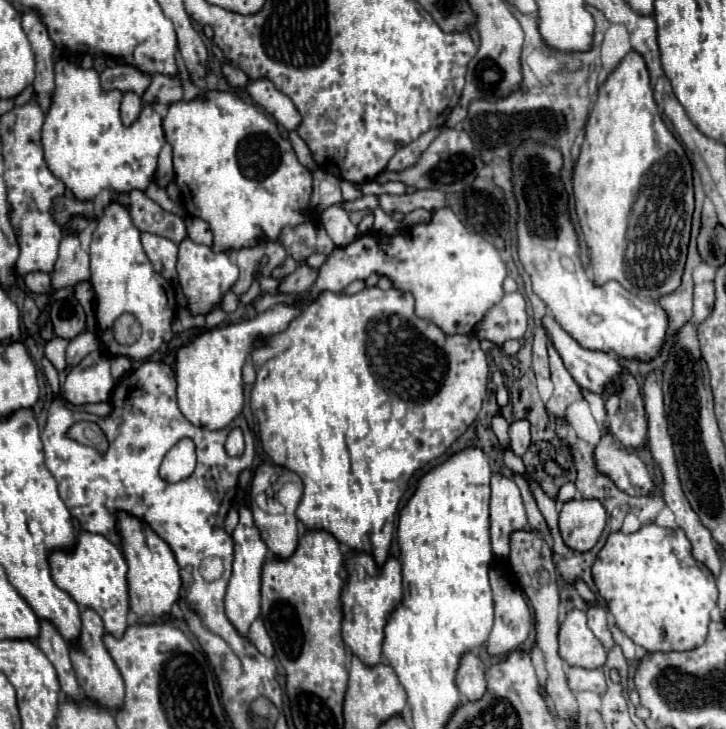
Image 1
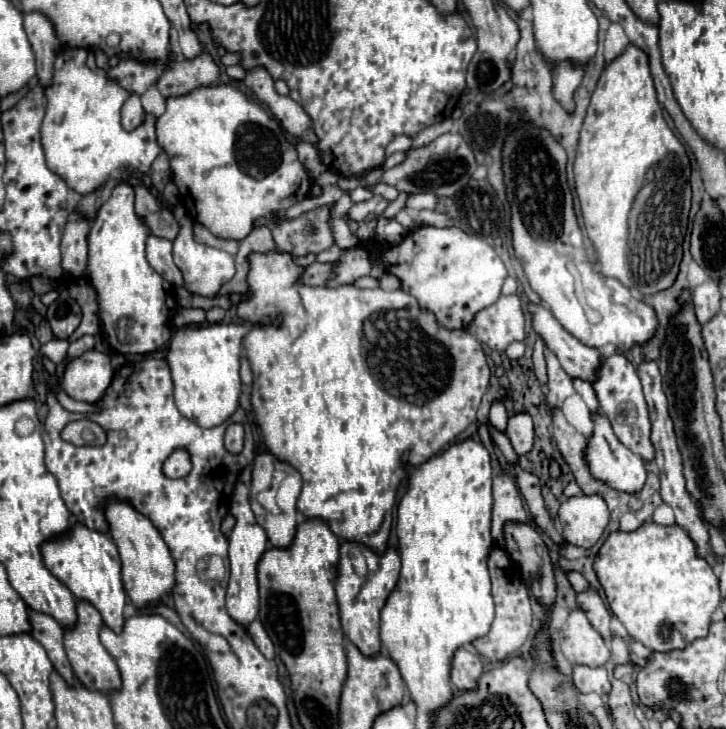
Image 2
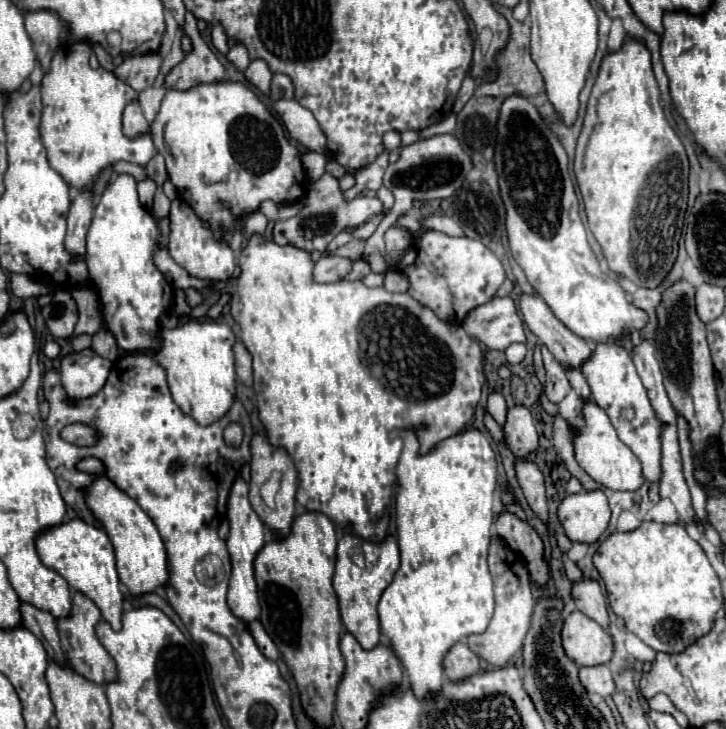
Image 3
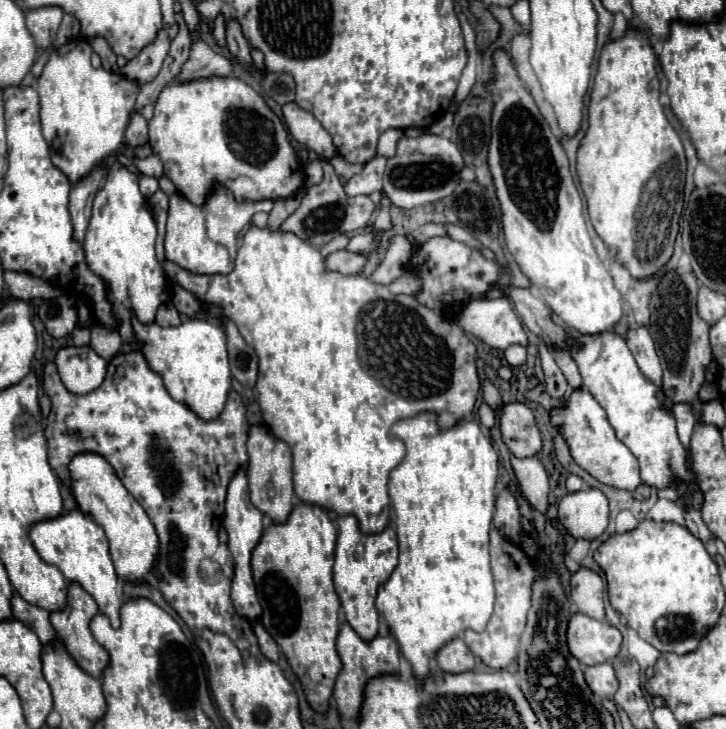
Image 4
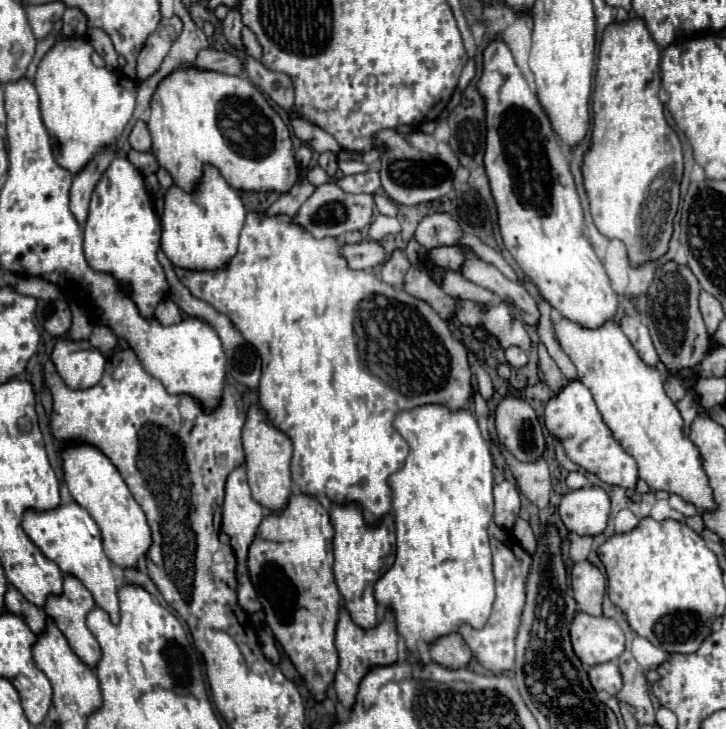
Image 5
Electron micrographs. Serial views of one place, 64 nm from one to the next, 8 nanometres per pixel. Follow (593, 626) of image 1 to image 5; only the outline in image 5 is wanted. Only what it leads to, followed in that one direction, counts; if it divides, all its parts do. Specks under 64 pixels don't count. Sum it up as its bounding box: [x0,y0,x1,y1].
[572,560,606,616]

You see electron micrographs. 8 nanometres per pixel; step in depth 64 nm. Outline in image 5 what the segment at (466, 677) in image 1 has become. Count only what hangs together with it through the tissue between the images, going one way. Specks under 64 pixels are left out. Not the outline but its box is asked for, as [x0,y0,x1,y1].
[428,632,472,668]

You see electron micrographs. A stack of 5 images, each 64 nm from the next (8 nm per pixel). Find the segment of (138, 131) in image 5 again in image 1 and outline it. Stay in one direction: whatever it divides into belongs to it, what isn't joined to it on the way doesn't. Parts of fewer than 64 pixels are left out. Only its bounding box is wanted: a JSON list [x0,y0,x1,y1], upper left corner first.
[120,92,142,126]

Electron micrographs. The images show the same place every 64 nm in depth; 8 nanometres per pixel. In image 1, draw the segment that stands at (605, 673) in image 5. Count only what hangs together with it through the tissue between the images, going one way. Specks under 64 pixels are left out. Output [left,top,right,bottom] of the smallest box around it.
[568,668,606,694]

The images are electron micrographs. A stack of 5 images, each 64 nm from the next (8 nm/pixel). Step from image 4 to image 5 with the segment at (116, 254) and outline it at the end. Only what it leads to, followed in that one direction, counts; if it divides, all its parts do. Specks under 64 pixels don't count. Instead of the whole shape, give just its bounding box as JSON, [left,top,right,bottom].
[84,158,168,318]

